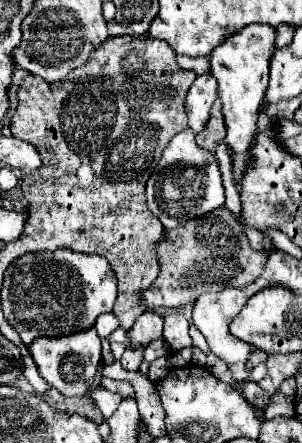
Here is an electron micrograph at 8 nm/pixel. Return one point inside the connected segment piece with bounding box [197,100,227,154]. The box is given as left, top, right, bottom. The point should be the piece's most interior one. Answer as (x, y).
(214, 132)

